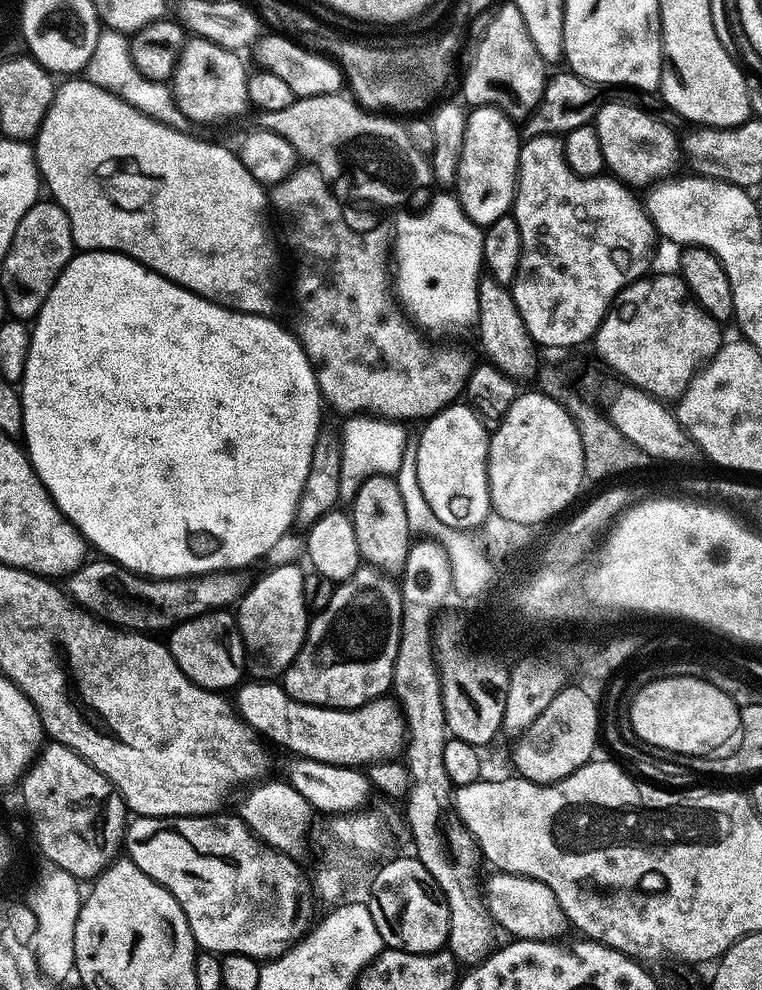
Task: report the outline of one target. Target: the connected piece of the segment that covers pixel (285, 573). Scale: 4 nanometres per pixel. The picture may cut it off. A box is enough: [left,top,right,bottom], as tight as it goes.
[235,564,310,678]

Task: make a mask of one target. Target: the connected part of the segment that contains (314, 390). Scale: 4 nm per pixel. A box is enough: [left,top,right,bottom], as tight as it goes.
[18,250,322,580]

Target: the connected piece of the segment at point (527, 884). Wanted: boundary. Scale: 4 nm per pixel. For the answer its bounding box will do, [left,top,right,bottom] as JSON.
[482,873,570,941]

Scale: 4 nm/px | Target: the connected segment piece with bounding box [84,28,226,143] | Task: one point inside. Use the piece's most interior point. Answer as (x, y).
(111, 66)

